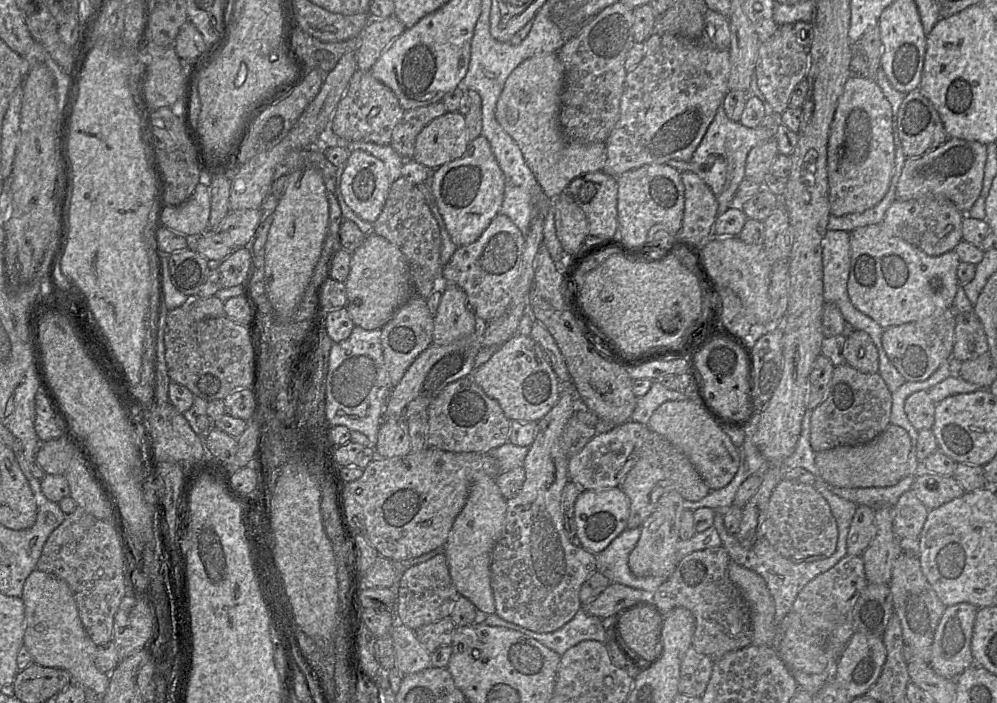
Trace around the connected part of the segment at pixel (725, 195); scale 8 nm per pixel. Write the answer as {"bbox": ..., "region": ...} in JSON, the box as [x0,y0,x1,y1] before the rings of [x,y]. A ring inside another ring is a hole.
{"bbox":[665,103,778,214],"region":[[[725,103],[721,105],[715,115],[713,123],[699,149],[693,158],[683,158],[674,162],[665,162],[679,167],[684,171],[697,171],[714,190],[721,201],[721,214],[724,208],[741,205],[738,201],[738,190],[748,176],[748,157],[753,148],[765,137],[778,136],[778,131],[762,130],[762,127],[751,128],[743,122],[736,122],[729,118]]]}

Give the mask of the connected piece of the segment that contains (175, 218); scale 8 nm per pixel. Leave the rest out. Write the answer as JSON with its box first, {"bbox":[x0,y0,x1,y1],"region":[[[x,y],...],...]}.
{"bbox":[161,179,210,236],"region":[[[203,179],[184,203],[164,207],[161,222],[169,229],[186,236],[193,236],[208,229],[210,210],[209,186]]]}

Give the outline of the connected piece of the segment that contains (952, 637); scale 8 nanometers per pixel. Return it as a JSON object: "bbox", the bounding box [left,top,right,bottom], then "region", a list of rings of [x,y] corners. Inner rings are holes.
{"bbox":[932,603,981,683],"region":[[[960,603],[946,607],[932,643],[934,668],[950,682],[958,683],[964,670],[976,663],[974,635],[977,615],[981,609],[970,603]]]}

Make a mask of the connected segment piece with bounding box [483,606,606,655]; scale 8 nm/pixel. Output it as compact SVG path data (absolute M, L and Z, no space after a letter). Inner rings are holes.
M584 606L577 615L558 630L552 632L537 632L507 620L501 615L486 615L483 624L504 626L522 632L530 638L541 642L560 655L564 654L572 646L586 640L606 641L606 631L603 621L590 616Z

